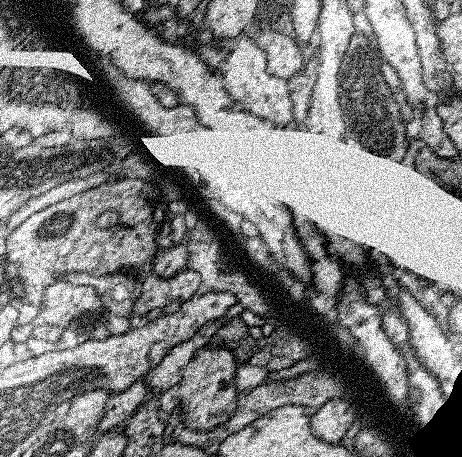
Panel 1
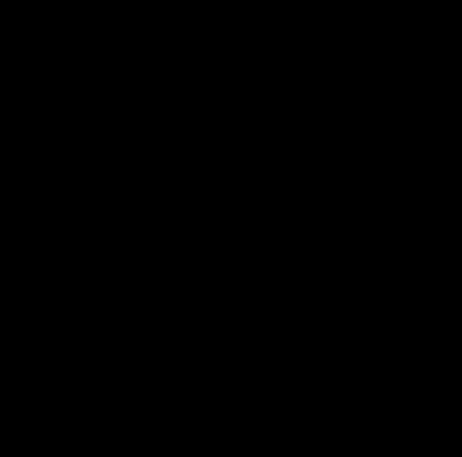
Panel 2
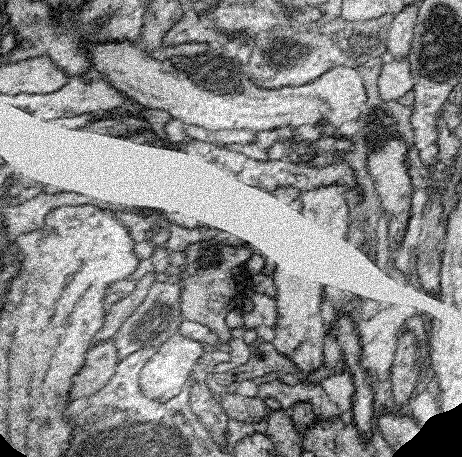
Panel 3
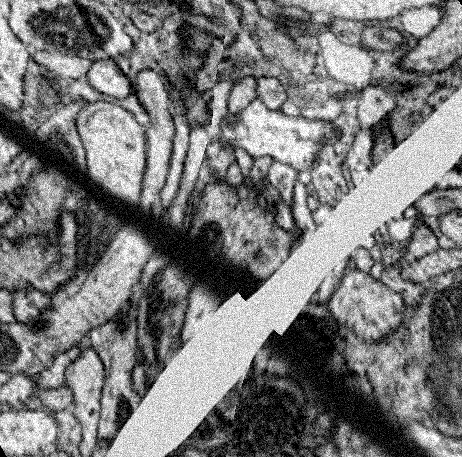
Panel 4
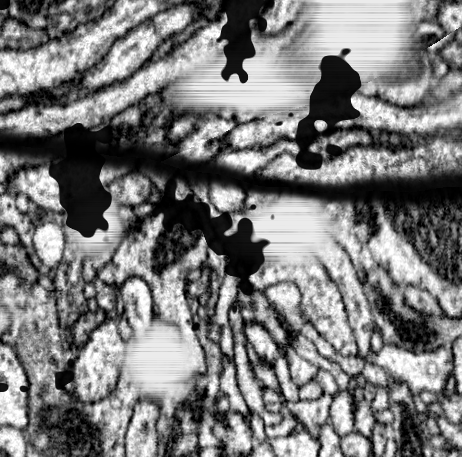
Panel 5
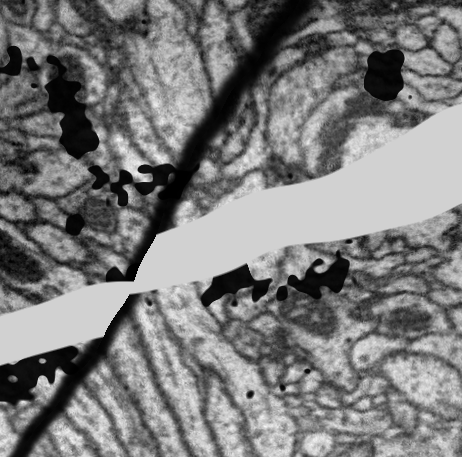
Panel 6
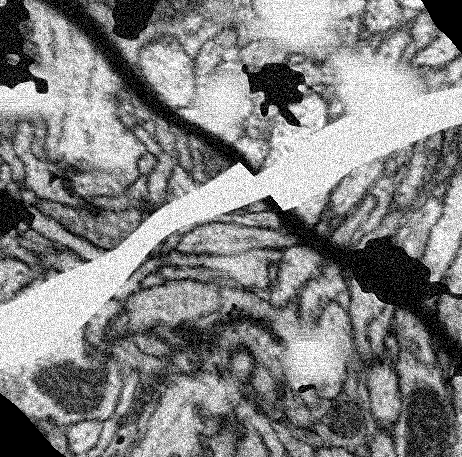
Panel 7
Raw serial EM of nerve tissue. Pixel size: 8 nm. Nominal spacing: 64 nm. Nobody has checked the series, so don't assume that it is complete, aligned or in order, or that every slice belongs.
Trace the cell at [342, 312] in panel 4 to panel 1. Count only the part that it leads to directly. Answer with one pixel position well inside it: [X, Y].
[209, 398]

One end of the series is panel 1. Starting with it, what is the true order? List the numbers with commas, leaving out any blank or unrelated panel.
1, 5, 6, 7, 3, 4

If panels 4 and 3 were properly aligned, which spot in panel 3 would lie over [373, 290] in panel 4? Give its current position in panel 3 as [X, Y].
[187, 364]

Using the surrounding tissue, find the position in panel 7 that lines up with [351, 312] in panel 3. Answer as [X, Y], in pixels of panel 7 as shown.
[355, 205]

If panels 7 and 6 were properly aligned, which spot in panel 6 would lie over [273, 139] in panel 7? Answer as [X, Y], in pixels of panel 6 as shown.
[276, 397]

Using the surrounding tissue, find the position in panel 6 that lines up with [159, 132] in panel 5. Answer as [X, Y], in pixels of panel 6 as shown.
[145, 367]

